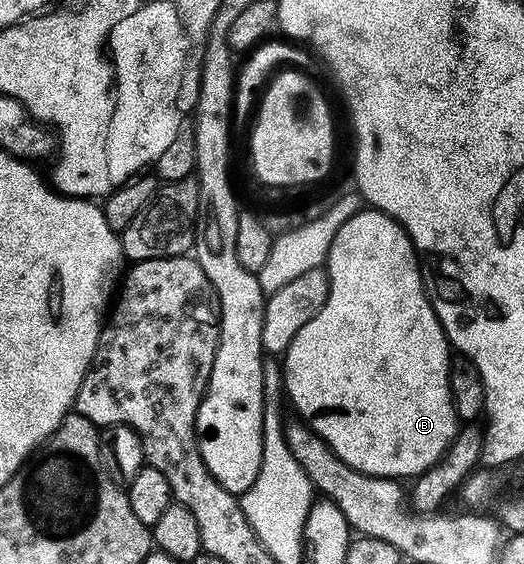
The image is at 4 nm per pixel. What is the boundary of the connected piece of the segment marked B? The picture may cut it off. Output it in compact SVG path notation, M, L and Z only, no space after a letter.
M362 209L355 217L351 217L335 233L335 241L329 250L327 260L329 273L329 292L327 301L299 333L295 333L295 341L286 349L283 356L285 362L285 391L293 402L293 407L298 416L308 423L309 428L327 444L334 454L346 462L353 470L362 471L364 474L377 475L387 479L400 480L401 475L416 477L422 475L427 468L435 465L443 457L443 453L453 444L457 435L459 420L453 408L453 398L449 388L449 361L451 348L445 331L439 325L439 317L435 309L429 304L429 295L425 292L425 283L421 279L419 256L413 250L413 243L405 231L389 215L382 211Z

